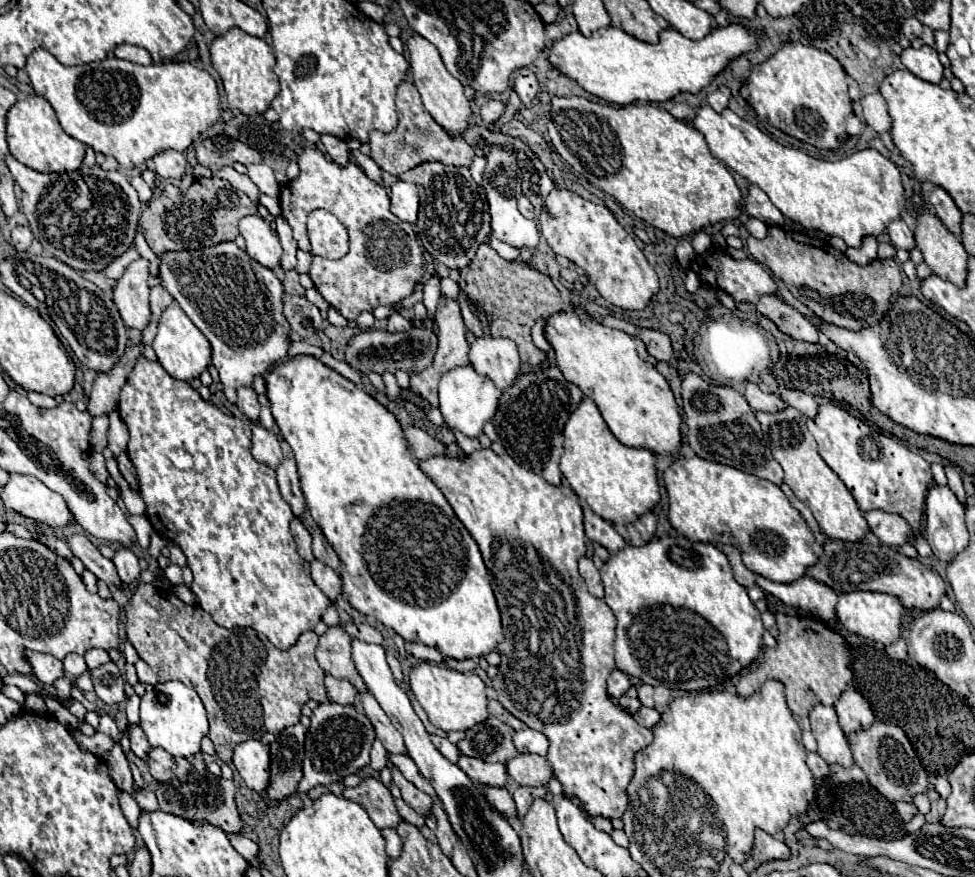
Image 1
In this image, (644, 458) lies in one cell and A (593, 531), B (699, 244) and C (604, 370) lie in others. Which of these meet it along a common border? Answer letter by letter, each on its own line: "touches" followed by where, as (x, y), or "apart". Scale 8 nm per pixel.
A: touches (596, 513)
B: apart
C: touches (612, 432)

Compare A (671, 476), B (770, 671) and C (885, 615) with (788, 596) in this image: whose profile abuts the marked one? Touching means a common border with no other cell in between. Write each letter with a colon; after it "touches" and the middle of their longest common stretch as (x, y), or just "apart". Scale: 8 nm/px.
A: touches (779, 582)
B: touches (824, 621)
C: touches (836, 606)

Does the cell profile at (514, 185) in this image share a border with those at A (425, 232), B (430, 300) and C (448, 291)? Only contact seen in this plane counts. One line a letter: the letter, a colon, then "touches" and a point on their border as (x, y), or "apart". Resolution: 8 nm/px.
A: touches (488, 208)
B: apart
C: apart

